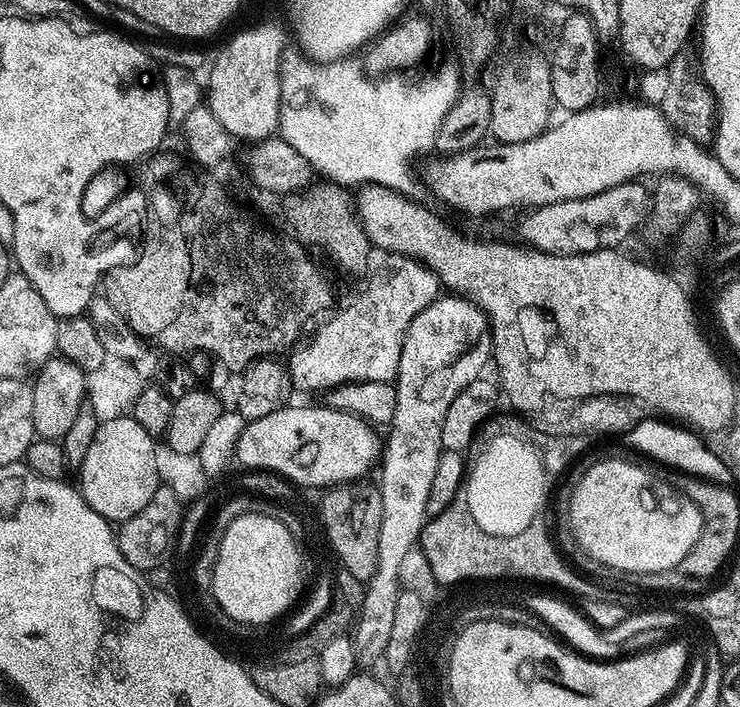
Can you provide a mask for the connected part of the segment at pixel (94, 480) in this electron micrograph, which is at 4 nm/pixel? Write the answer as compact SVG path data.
M131 414L99 425L85 460L78 466L78 491L103 520L123 522L134 518L161 487L154 464L157 441L135 421Z

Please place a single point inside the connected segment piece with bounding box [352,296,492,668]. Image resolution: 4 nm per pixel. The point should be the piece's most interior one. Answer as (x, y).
(447, 345)

